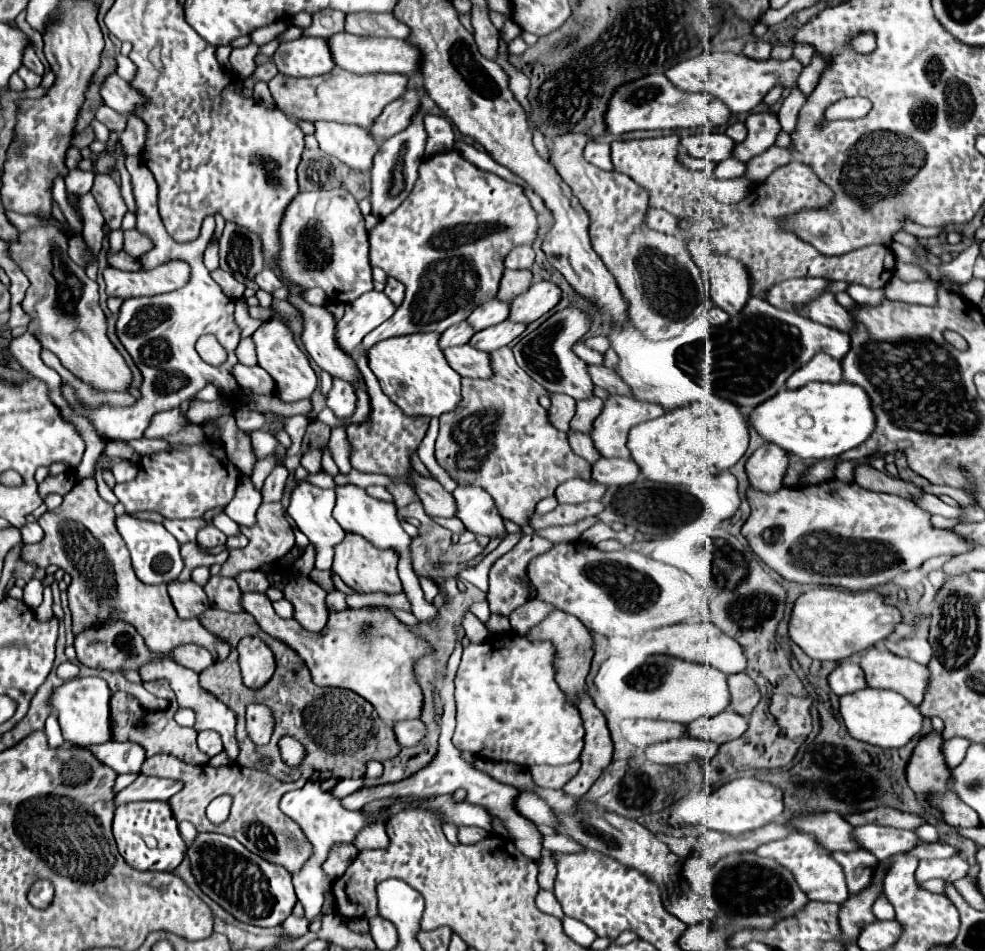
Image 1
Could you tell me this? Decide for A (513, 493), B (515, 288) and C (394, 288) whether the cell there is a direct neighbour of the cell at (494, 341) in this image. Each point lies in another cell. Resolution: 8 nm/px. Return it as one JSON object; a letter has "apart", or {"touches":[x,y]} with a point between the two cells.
{"A":{"touches":[499,347]},"B":"apart","C":"apart"}

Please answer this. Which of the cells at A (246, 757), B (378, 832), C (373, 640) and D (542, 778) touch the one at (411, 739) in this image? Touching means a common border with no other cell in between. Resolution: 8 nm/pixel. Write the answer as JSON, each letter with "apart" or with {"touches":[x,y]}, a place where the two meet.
{"A":{"touches":[396,736]},"B":"apart","C":{"touches":[405,719]},"D":"apart"}

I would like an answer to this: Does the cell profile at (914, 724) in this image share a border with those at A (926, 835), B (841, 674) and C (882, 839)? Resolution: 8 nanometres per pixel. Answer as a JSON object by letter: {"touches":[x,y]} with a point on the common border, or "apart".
{"A":"apart","B":{"touches":[853,691]},"C":"apart"}

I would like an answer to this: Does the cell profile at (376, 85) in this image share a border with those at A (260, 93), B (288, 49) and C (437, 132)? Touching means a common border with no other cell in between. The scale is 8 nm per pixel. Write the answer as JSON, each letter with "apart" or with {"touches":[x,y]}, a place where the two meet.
{"A":{"touches":[271,95]},"B":{"touches":[306,76]},"C":"apart"}

